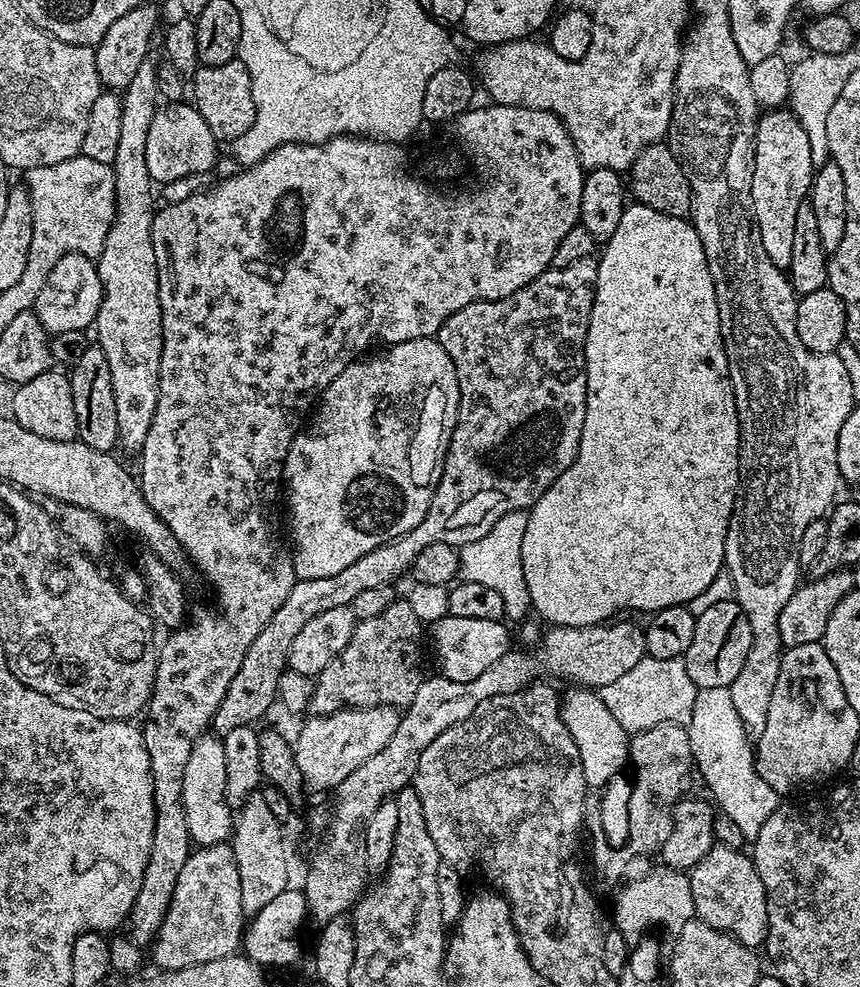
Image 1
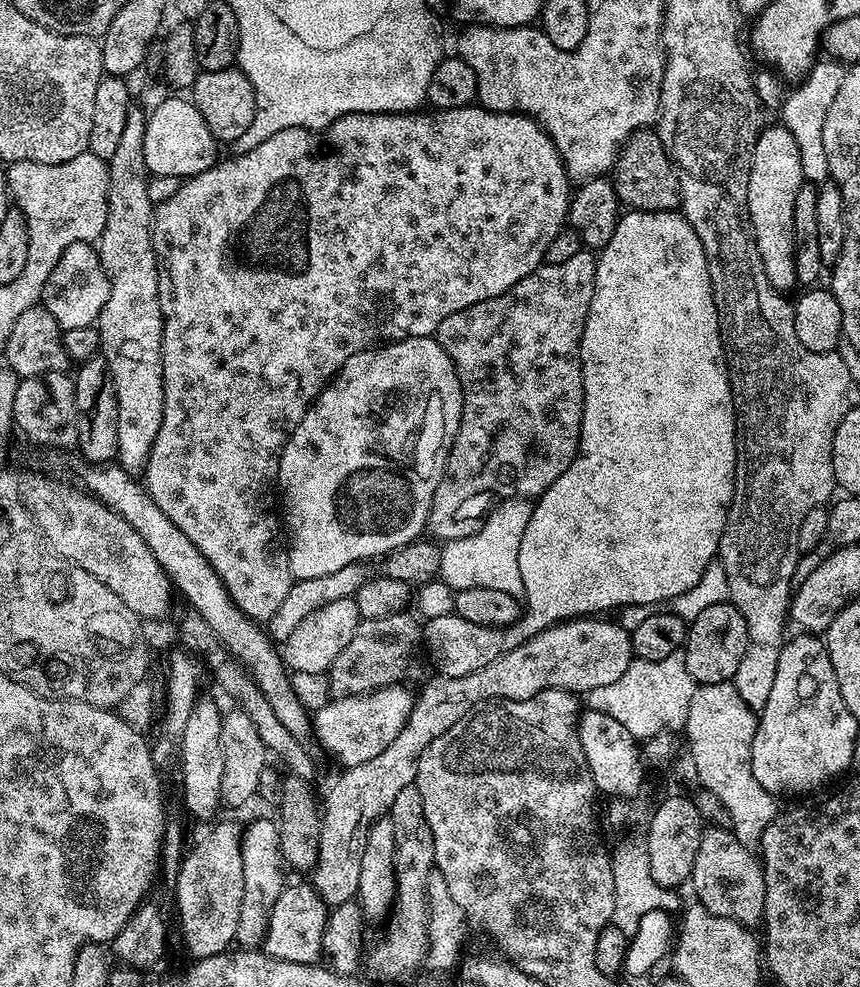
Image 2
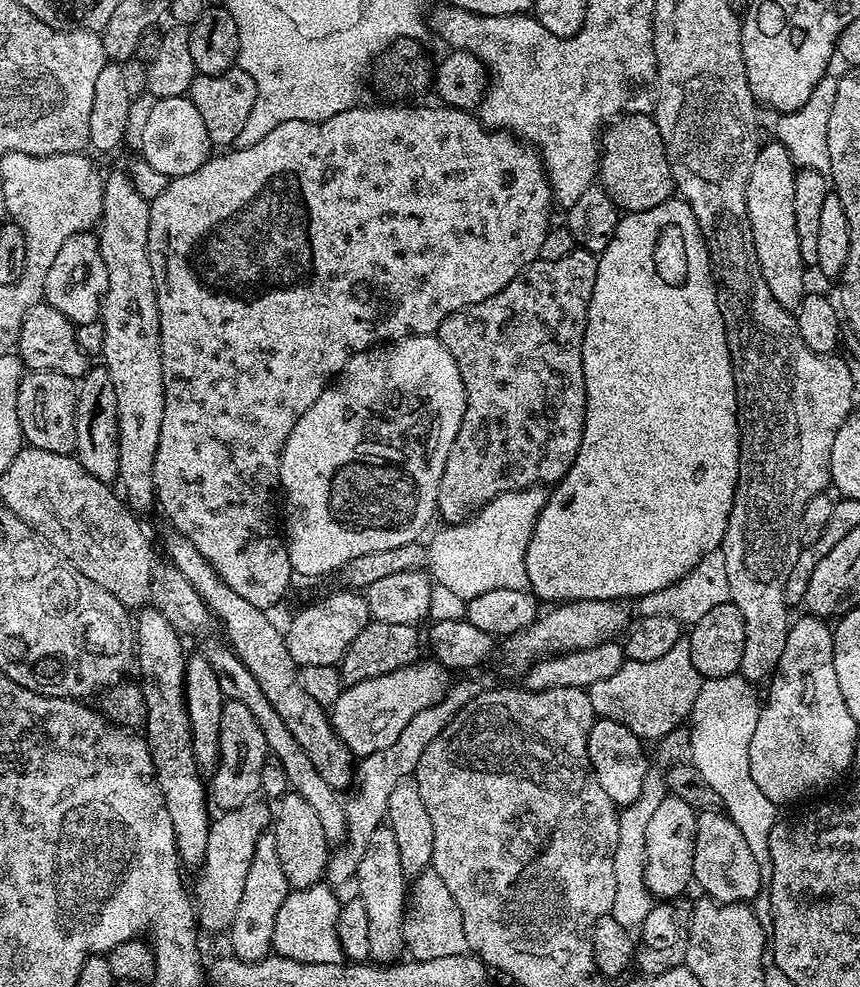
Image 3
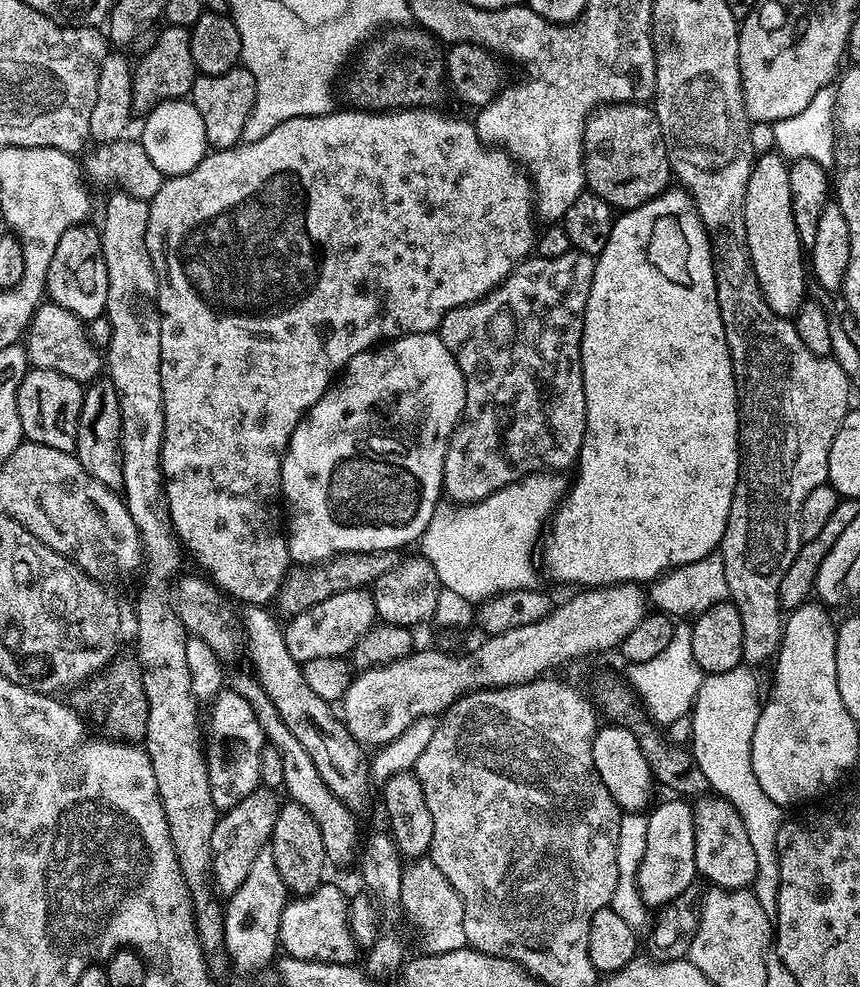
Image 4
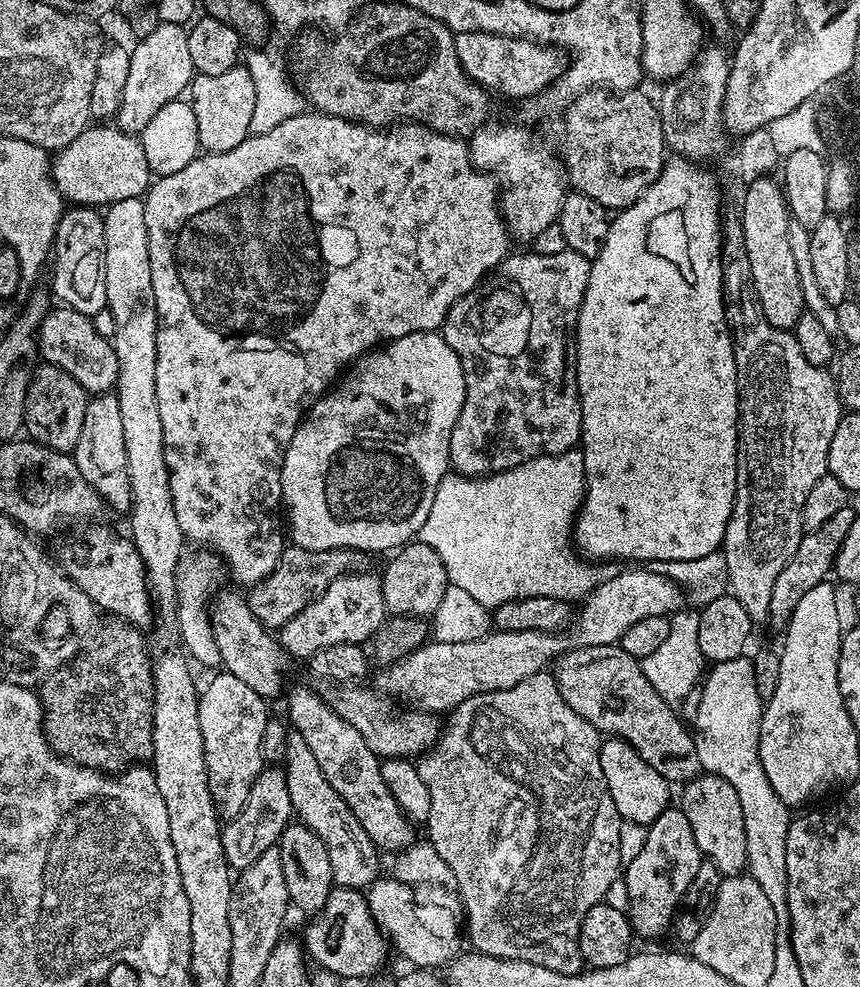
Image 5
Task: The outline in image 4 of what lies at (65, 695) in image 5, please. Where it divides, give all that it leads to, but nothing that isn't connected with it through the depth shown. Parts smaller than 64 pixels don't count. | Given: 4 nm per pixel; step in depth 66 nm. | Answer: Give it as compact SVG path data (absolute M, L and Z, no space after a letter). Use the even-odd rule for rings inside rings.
M128 656L122 657L121 660L113 659L111 663L84 680L71 693L71 703L91 727L93 724L100 731L97 733L101 737L119 742L140 742L144 740L148 725L144 671L140 669L139 660Z

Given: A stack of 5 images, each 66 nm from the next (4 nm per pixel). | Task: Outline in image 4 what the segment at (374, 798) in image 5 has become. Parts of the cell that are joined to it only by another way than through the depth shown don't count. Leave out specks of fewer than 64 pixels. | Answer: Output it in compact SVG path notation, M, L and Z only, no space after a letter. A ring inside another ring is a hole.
M252 606L244 618L248 626L248 650L252 654L252 662L256 666L254 675L257 682L266 690L266 698L274 702L274 710L286 722L286 730L302 742L306 754L310 754L318 774L322 774L322 782L334 790L334 794L351 812L363 814L372 808L372 783L370 775L370 756L365 745L359 744L350 734L339 715L332 713L333 705L329 701L318 698L306 678L302 678L301 664L290 658L290 650L286 650L286 638L281 621L276 621L264 606Z

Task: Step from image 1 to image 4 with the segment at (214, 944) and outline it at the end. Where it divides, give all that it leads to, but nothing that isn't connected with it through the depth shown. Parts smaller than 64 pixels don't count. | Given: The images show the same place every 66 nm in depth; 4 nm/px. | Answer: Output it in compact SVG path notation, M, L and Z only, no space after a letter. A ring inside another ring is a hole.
M261 786L217 819L212 839L212 869L221 893L231 894L238 890L242 882L246 882L246 874L250 874L254 858L258 858L258 854L269 847L282 803L281 797L276 796L279 795L273 789Z

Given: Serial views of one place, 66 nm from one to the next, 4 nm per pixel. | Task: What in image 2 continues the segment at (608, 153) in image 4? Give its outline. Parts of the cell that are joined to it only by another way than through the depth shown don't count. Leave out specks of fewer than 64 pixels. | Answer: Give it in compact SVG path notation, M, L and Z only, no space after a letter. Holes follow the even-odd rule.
M659 131L635 132L620 149L610 179L621 205L638 212L675 212L680 203L680 174L662 146Z

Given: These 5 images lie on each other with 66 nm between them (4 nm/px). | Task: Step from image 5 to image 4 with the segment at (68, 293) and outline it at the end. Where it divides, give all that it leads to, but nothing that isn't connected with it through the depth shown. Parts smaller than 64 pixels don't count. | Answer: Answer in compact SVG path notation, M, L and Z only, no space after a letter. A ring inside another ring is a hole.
M92 222L83 224L71 224L58 241L58 250L54 250L54 258L51 259L46 296L49 301L66 310L73 312L79 320L91 322L99 316L105 315L106 298L108 297L108 275L106 274L106 262L102 254L101 229L92 225Z

